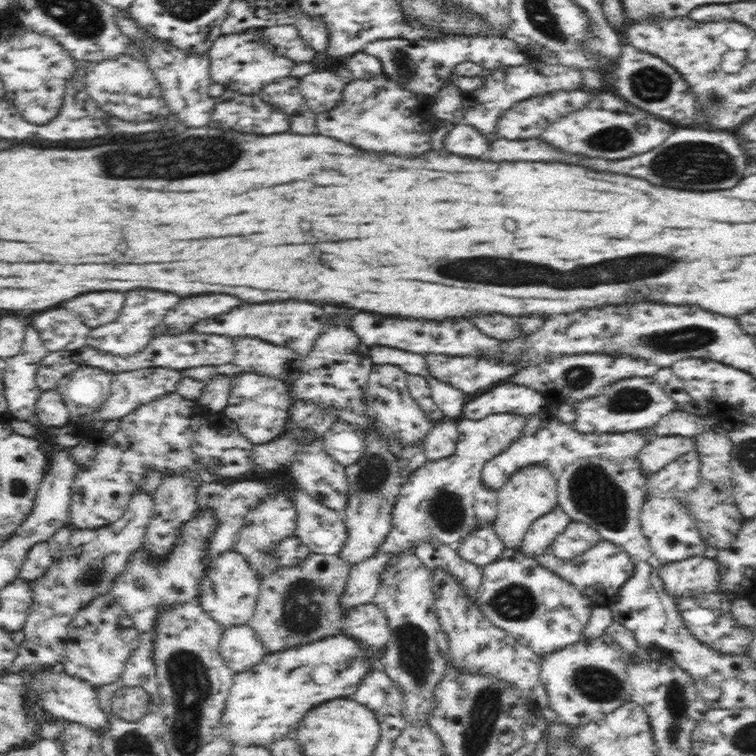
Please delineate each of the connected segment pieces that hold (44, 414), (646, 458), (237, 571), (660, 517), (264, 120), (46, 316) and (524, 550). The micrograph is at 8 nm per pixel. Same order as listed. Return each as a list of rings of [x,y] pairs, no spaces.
[[[56,390],[42,391],[35,404],[35,414],[39,424],[44,427],[61,427],[71,423],[73,414],[64,404],[61,394]]]
[[[656,436],[642,448],[640,452],[640,466],[642,472],[650,475],[650,472],[658,472],[666,464],[676,460],[690,450],[694,450],[693,437],[685,436]]]
[[[234,550],[215,556],[200,579],[197,594],[204,612],[224,628],[248,623],[253,617],[256,601],[260,594],[261,579],[248,561]]]
[[[647,496],[639,519],[650,550],[663,565],[691,556],[702,556],[707,548],[705,540],[700,536],[694,517],[682,500],[664,500],[660,496]]]
[[[226,92],[222,98],[216,98],[216,108],[212,116],[216,122],[222,122],[238,132],[254,132],[266,136],[288,132],[290,124],[286,114],[262,102],[256,94],[244,96],[236,92]]]
[[[52,308],[46,312],[40,312],[32,324],[40,332],[40,338],[44,347],[49,352],[58,350],[78,350],[86,346],[86,340],[90,336],[90,328],[82,324],[82,318],[72,314],[66,308]]]
[[[559,507],[538,520],[532,522],[528,532],[523,536],[520,552],[528,558],[534,558],[538,554],[544,554],[550,550],[551,544],[556,537],[570,524],[570,517]]]

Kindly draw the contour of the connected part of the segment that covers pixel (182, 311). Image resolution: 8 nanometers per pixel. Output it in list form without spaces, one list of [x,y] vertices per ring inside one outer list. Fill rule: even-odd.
[[[200,294],[200,296],[188,296],[182,298],[172,312],[164,318],[166,328],[170,334],[188,332],[190,326],[202,318],[212,318],[218,314],[224,314],[236,306],[240,306],[242,300],[236,296],[226,294]]]

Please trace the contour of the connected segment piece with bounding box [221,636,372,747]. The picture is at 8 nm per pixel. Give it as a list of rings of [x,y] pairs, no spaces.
[[[346,636],[268,653],[252,670],[235,674],[221,718],[221,736],[240,747],[264,746],[266,742],[280,740],[294,732],[302,716],[314,706],[334,698],[352,696],[362,682],[360,678],[370,670],[372,662],[364,658],[362,648]]]

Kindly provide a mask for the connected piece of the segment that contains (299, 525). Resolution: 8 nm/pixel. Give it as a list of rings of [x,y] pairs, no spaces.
[[[295,485],[289,490],[294,490],[292,494],[287,494],[287,496],[292,500],[297,512],[295,536],[309,548],[310,553],[338,555],[344,542],[346,542],[346,538],[348,538],[344,514],[340,511],[328,510],[326,506],[316,502],[307,492]]]

